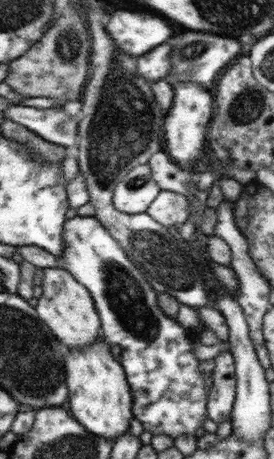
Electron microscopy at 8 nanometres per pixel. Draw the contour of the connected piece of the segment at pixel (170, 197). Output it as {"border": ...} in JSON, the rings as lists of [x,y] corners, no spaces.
{"border":[[[160,190],[145,209],[145,213],[165,227],[179,228],[188,218],[190,206],[185,196]]]}

